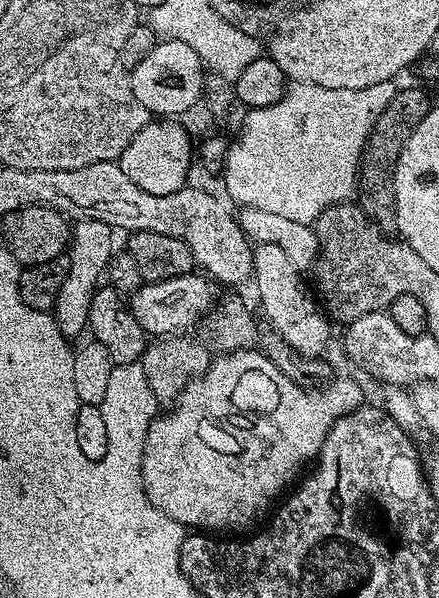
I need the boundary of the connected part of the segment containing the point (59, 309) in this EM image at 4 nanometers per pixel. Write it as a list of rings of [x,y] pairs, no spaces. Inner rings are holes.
[[[79,220],[72,229],[72,250],[69,252],[70,270],[60,287],[58,301],[52,310],[53,316],[62,328],[67,338],[74,339],[81,329],[85,330],[90,324],[90,304],[99,288],[98,276],[103,276],[104,270],[115,255],[114,246],[115,226],[103,221]]]

